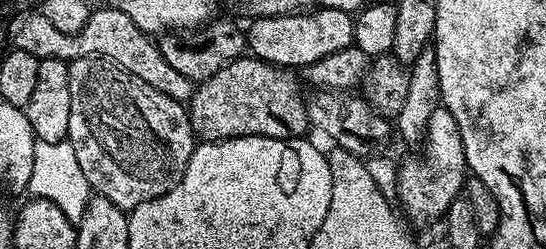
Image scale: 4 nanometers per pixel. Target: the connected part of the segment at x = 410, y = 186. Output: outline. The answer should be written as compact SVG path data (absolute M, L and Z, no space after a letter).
M438 107L432 110L432 118L428 118L426 134L421 141L422 161L419 164L399 163L398 184L396 191L396 200L402 203L402 208L406 211L405 219L411 220L414 224L434 224L443 219L448 210L448 206L453 200L459 199L463 195L464 185L468 179L468 169L466 167L466 155L464 154L464 142L460 138L460 126L456 126L456 118L447 108Z

